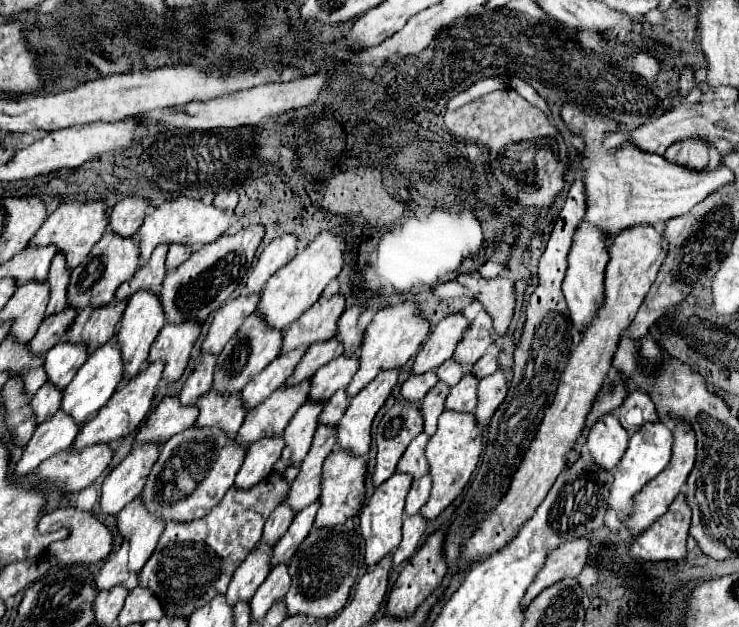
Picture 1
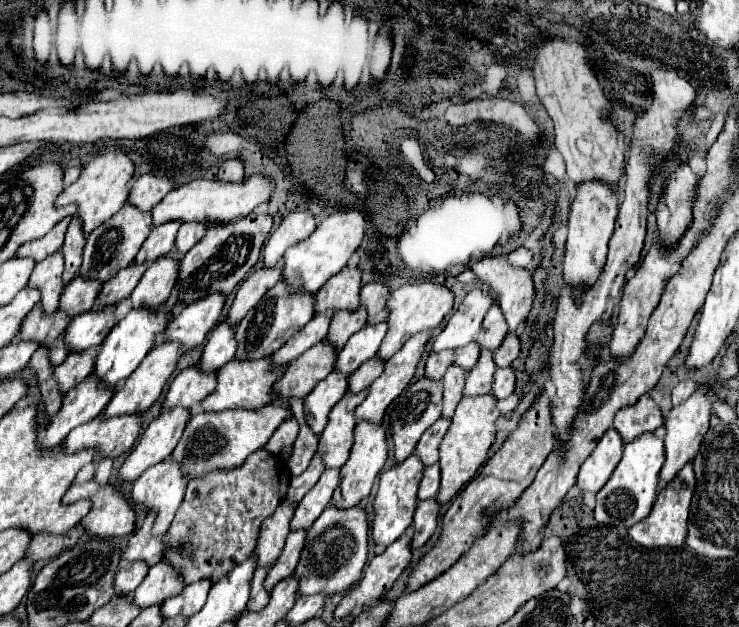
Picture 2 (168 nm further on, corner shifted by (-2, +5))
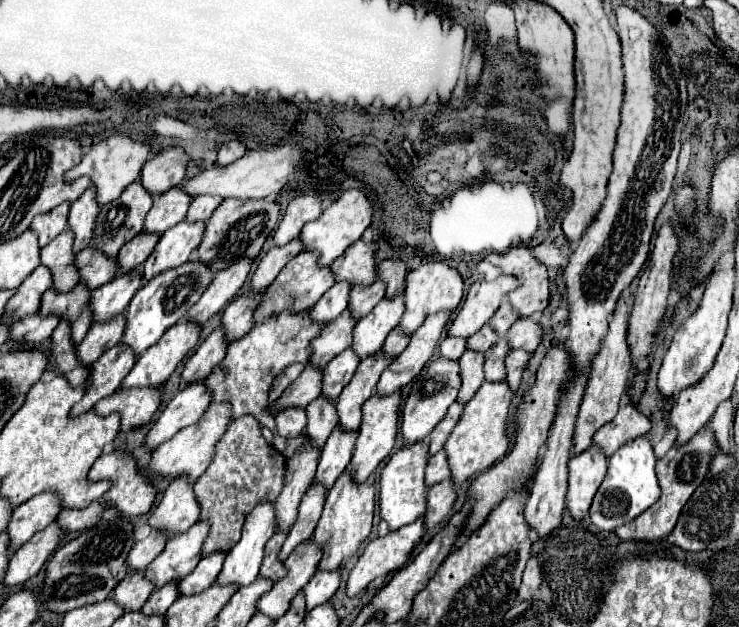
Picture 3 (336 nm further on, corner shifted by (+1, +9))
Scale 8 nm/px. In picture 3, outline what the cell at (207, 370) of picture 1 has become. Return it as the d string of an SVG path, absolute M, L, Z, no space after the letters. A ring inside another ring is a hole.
M246 292L234 298L222 316L222 328L226 328L228 340L238 340L254 326L254 308L258 308L258 300L262 300L262 292Z

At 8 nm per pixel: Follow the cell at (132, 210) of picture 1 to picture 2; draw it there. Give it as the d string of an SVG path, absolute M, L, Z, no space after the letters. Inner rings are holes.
M139 176L129 192L129 198L125 204L133 204L135 208L139 208L141 212L151 212L151 208L155 204L159 204L165 194L173 188L175 184L167 178L159 178L159 176Z

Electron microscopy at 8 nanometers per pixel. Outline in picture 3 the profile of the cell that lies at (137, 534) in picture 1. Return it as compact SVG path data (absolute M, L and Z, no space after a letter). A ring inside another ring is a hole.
M210 404L204 416L196 424L182 428L182 432L178 432L176 436L172 436L170 440L166 440L154 450L148 474L150 476L170 476L170 478L178 478L184 474L190 480L198 480L202 472L210 466L210 460L214 458L214 448L218 440L224 436L230 422L232 422L230 404Z

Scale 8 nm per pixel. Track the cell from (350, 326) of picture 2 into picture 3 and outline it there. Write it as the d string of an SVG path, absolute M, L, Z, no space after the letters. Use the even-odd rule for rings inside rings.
M376 280L374 284L370 284L370 286L366 286L366 288L352 288L348 308L350 308L350 310L354 312L354 316L360 320L360 318L366 316L384 296L386 296L386 286L382 284L382 280Z

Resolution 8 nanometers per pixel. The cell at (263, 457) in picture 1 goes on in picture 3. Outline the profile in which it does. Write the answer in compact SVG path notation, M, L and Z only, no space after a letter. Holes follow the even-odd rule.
M282 408L276 414L276 426L278 434L282 438L296 438L306 428L306 410L304 408Z

